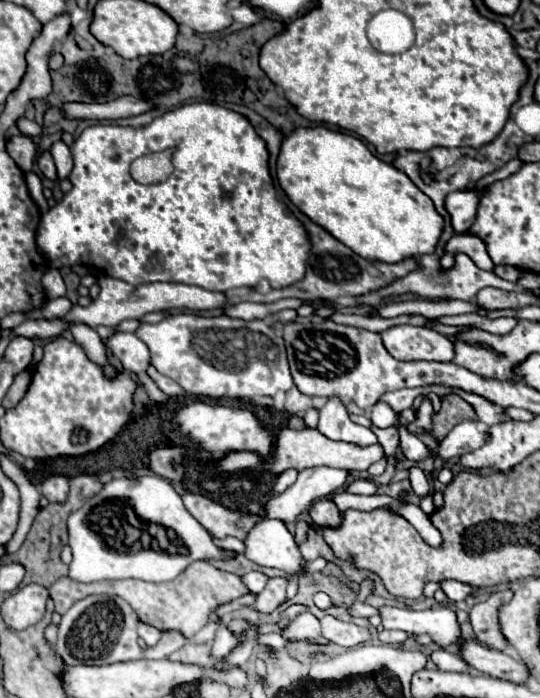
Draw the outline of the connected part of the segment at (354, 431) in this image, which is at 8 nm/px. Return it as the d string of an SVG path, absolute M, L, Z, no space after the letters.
M330 397L328 403L320 409L318 431L332 441L352 441L352 445L374 445L376 435L350 421L344 403L338 397Z

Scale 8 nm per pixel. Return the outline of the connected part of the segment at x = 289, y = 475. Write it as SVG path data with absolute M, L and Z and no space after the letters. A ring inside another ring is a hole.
M288 469L288 471L284 471L278 479L276 479L276 485L274 485L274 489L272 489L272 493L280 493L280 491L284 491L284 489L288 489L294 481L296 481L296 477L298 477L298 473L294 471L294 469Z

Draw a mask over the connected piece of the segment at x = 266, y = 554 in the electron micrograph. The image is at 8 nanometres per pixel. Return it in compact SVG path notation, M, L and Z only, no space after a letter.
M282 521L258 523L246 539L244 555L262 567L282 569L286 575L304 575L302 553Z

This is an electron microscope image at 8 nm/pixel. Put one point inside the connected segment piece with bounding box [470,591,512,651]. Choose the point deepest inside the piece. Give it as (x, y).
(484, 616)

